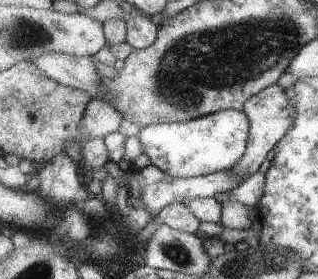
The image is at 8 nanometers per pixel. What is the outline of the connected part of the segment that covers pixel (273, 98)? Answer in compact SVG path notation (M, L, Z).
M273 85L255 95L246 102L246 115L249 116L251 123L249 145L247 147L245 157L235 167L235 170L243 177L247 178L260 169L260 165L266 161L266 157L270 155L270 151L286 137L286 134L293 129L295 120L297 119L297 107L289 98L287 91L282 89L280 85Z

